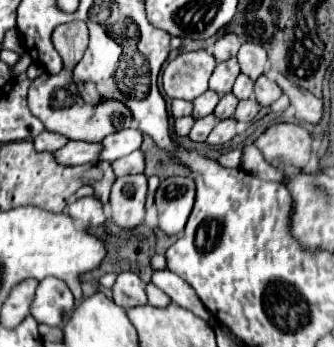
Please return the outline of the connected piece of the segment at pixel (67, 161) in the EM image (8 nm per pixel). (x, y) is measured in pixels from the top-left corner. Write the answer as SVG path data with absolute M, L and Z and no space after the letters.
M68 141L64 147L54 151L56 163L60 165L84 165L96 163L100 155L100 143L86 143L86 141Z

